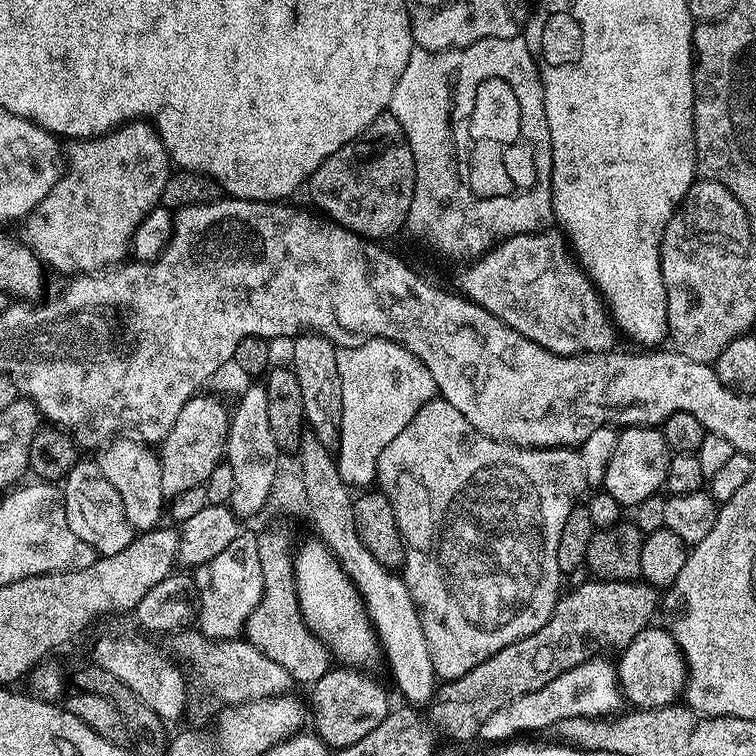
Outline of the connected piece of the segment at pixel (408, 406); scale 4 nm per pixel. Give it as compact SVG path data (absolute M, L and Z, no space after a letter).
M351 346L337 351L338 374L342 378L342 426L340 442L334 459L336 468L345 484L371 485L376 479L376 463L382 450L394 438L398 438L396 428L404 428L436 395L436 383L431 374L422 380L408 379L408 386L400 384L400 362L388 362L385 356L376 360L373 352L364 348L364 356L356 360L360 352Z

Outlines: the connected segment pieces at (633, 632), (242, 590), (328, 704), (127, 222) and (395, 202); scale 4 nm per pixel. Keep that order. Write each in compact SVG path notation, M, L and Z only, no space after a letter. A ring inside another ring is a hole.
M594 578L590 584L580 584L573 592L565 591L556 601L556 608L552 617L558 626L564 626L566 634L600 634L600 639L608 638L608 646L626 646L638 635L643 628L649 627L652 615L656 612L657 589L647 582L633 582L631 580L601 580Z
M241 534L207 564L206 572L208 596L198 600L199 631L214 640L235 640L245 631L250 614L264 597L259 539L255 535Z
M332 666L326 674L322 674L322 678L318 678L316 683L311 685L311 723L316 723L316 734L333 749L339 750L354 746L354 742L362 742L362 738L366 738L366 734L370 734L370 730L378 726L378 722L388 717L390 705L387 694L364 676L367 675L348 666Z
M137 118L129 120L120 125L119 128L95 138L84 138L72 148L72 153L67 153L66 156L66 171L61 175L59 182L50 190L48 194L36 207L28 213L26 223L32 232L31 243L34 245L34 250L38 256L47 264L68 264L69 273L72 274L91 274L106 268L119 265L121 262L127 261L130 256L130 245L132 242L132 235L138 230L138 226L142 222L142 218L146 218L158 205L161 203L164 195L164 187L170 175L170 157L166 146L162 142L162 138L156 132L155 127L147 119Z
M388 110L374 118L372 124L360 136L348 144L343 144L337 152L325 158L306 181L306 188L312 191L313 202L321 208L319 211L331 223L347 228L357 236L363 236L373 242L384 242L387 236L394 235L405 225L415 185L416 163L410 150L410 142L398 118L394 118Z

